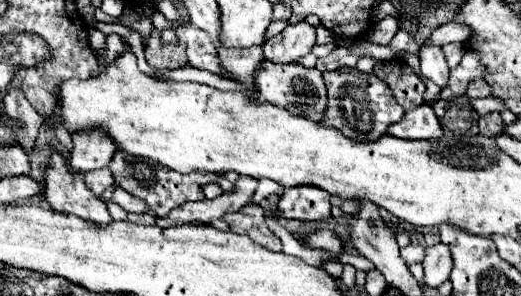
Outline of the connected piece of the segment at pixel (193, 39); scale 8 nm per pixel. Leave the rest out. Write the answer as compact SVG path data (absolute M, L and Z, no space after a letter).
M181 25L175 29L177 37L181 41L185 41L187 45L187 61L191 67L195 69L207 69L215 75L227 77L227 79L235 79L235 75L231 75L229 71L225 71L217 59L217 49L211 43L211 37L207 35L207 31L195 27L195 25Z

